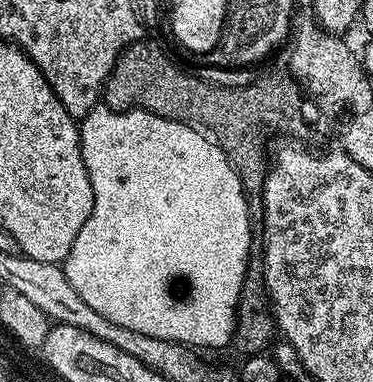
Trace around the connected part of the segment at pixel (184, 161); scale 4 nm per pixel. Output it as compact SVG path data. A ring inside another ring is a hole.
M106 105L93 108L79 123L79 144L87 176L93 185L93 213L89 221L81 225L81 233L77 233L73 249L69 249L66 259L61 264L69 285L73 285L73 289L81 293L81 301L86 301L92 309L97 309L101 317L107 317L117 325L128 327L133 333L141 333L145 337L157 337L170 343L181 343L192 349L227 347L234 337L239 294L251 257L251 220L244 214L239 185L222 155L219 155L219 151L211 147L210 143L199 138L199 135L175 126L170 119L138 109L115 112Z

